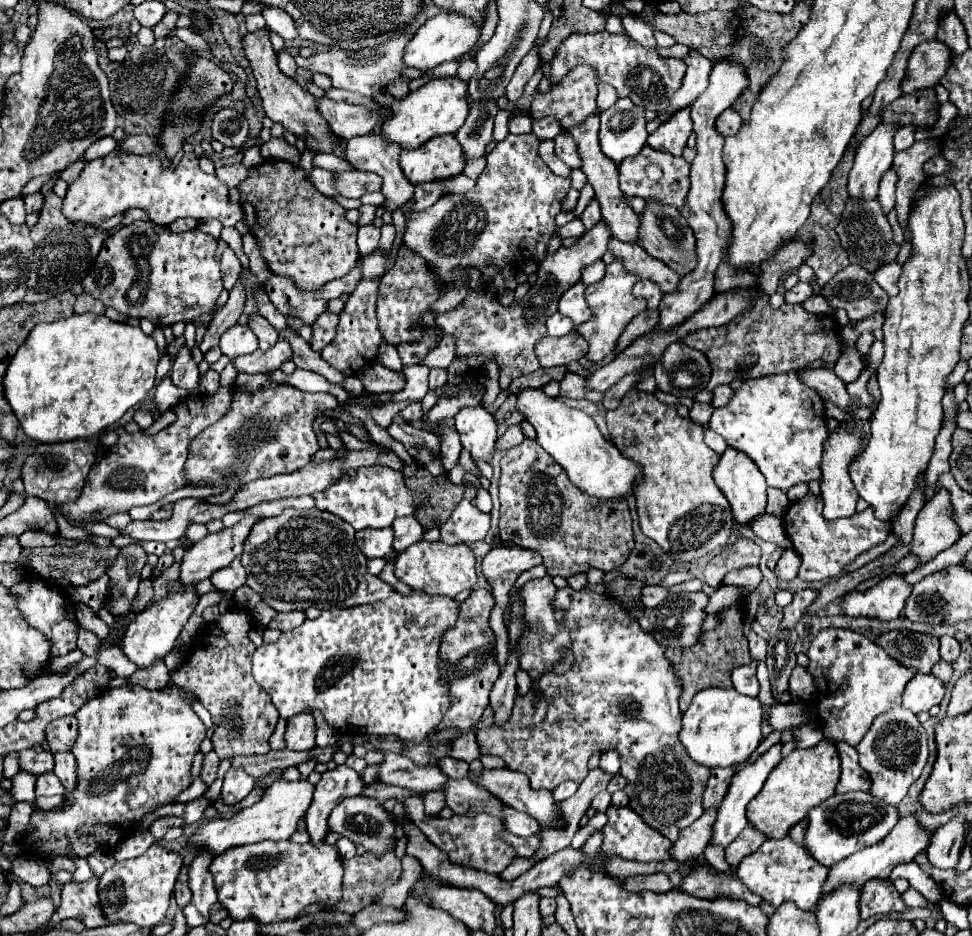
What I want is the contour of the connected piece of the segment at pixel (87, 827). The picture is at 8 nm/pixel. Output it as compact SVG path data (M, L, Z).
M122 686L122 688L110 688L110 690L104 690L100 696L96 696L96 700L90 700L88 704L84 704L84 708L80 708L80 712L76 712L76 718L78 718L78 724L80 724L80 734L76 738L76 744L72 746L72 754L76 756L76 762L78 762L78 784L76 788L64 796L64 804L60 810L34 810L32 818L30 818L30 826L24 830L24 834L20 836L20 846L24 850L24 854L30 854L30 848L34 852L40 852L38 856L42 858L54 858L54 856L76 856L76 858L88 858L90 854L94 854L96 850L114 850L116 848L116 842L120 842L128 830L132 828L134 822L142 820L148 812L154 812L156 808L160 806L166 806L166 804L174 804L176 802L176 796L186 790L190 784L192 784L192 778L190 778L190 768L192 768L192 758L194 754L198 752L200 748L200 742L206 738L206 726L202 724L202 720L192 712L190 704L188 704L188 698L194 698L190 692L184 692L182 688L178 686L168 686L164 690L146 690L142 686Z

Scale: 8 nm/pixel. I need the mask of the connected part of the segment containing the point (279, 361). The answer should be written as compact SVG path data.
M278 340L270 350L262 352L256 350L248 356L240 356L240 360L232 360L238 372L248 372L248 374L258 374L258 372L274 372L280 370L280 366L292 360L292 346L288 340Z

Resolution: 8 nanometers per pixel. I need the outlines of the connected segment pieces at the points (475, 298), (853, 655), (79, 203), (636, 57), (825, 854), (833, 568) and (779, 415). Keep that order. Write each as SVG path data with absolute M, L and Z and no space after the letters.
M600 220L592 230L584 232L580 236L578 244L574 246L560 246L552 256L544 258L540 262L538 270L538 280L536 284L528 290L528 294L520 300L514 302L512 306L504 308L496 296L492 296L490 290L480 290L480 292L468 292L466 304L462 308L456 308L452 312L444 312L436 316L436 326L442 334L452 334L456 338L456 356L458 358L470 358L478 356L478 360L494 358L500 366L500 394L494 404L484 404L484 408L496 416L498 408L502 402L508 398L508 386L514 378L520 378L524 374L530 374L540 368L540 362L536 360L534 346L540 338L546 336L546 318L552 316L558 310L558 300L562 294L572 288L576 282L580 282L582 268L600 260L604 252L608 250L610 242L610 230L604 220Z
M826 628L826 630L820 630L820 634L816 638L820 638L820 640L812 640L810 650L808 650L808 658L810 658L808 672L814 676L816 688L820 692L818 700L816 700L818 720L824 722L824 728L832 728L832 740L836 740L836 742L844 740L850 746L856 746L864 738L872 720L878 714L884 714L884 712L892 710L894 706L900 706L904 686L914 678L914 674L918 670L902 666L892 656L888 656L888 652L884 648L880 648L880 644L876 644L870 638L866 638L864 634L858 634L852 630Z
M114 150L112 154L86 164L80 178L68 188L62 212L70 222L100 224L116 214L124 214L130 208L146 210L148 218L160 226L168 226L186 216L196 220L216 218L222 226L234 226L244 216L240 202L230 200L228 186L216 174L200 170L194 152L186 152L178 166L170 170L160 164L156 154L134 156L122 150Z
M596 32L596 34L572 34L566 38L560 48L556 50L554 60L542 62L544 76L556 84L556 80L562 80L572 68L588 64L598 70L600 82L608 82L618 90L618 96L628 96L636 104L644 104L646 110L662 112L668 108L668 100L672 94L682 86L682 78L686 72L686 64L676 58L660 58L656 50L648 50L636 40L632 40L626 34L610 34L610 32Z
M848 792L848 794L834 794L814 806L806 816L806 834L804 834L804 848L808 854L818 860L822 866L830 868L832 864L852 856L854 852L872 846L888 836L888 832L898 822L898 810L868 792Z
M808 492L802 500L790 504L790 508L784 512L782 522L784 522L784 530L790 538L790 542L794 544L794 550L798 550L802 564L798 570L798 578L806 580L806 582L822 582L822 580L830 580L832 576L840 576L842 568L852 562L856 556L860 556L862 552L870 550L872 546L884 542L892 530L892 526L888 522L878 522L872 508L854 514L850 518L840 518L840 520L826 520L822 516L822 496L814 496L812 492Z
M796 372L744 380L742 386L736 390L734 398L724 408L716 408L712 412L708 428L724 436L728 446L748 454L764 474L768 486L772 488L786 492L794 484L820 480L822 476L820 462L824 454L824 440L828 438L828 430L824 422L824 400L818 396L816 390L802 384Z

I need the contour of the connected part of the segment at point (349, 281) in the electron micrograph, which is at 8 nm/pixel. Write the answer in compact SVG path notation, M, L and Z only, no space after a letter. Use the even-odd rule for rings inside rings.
M356 264L356 266L354 266L354 268L346 274L346 276L342 276L342 278L338 278L338 280L332 280L332 282L324 284L322 288L312 290L312 292L306 292L306 290L298 288L296 284L292 284L292 280L290 280L288 276L280 276L280 274L270 274L270 276L268 276L268 280L264 282L264 290L266 290L266 294L268 294L270 302L278 308L278 312L280 312L280 314L284 314L286 318L288 318L288 316L294 316L294 318L302 320L304 324L314 326L316 318L318 318L322 312L326 312L326 310L328 310L328 302L330 302L332 298L348 296L348 294L356 288L356 284L358 284L360 280L362 280L362 266L360 266L360 264Z

